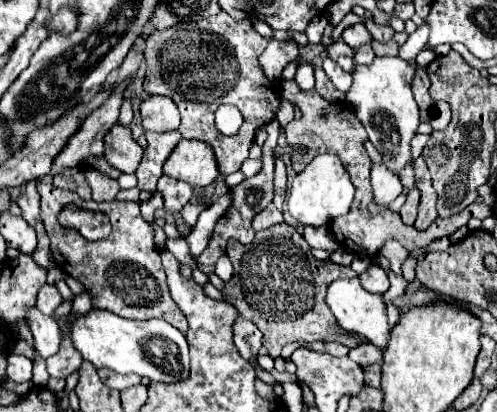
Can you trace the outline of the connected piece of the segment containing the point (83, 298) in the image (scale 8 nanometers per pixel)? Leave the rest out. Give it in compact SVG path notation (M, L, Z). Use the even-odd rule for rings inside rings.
M84 291L82 295L78 295L78 297L74 299L70 315L72 315L72 317L74 317L74 313L78 313L78 315L84 315L84 313L88 313L90 309L92 309L92 303L90 303L90 297L88 297L88 293Z

